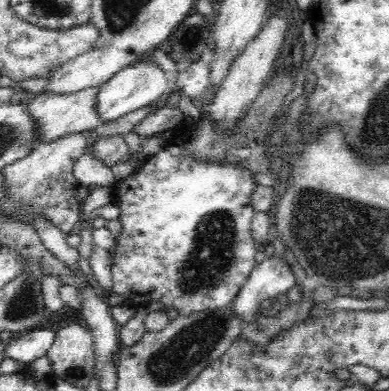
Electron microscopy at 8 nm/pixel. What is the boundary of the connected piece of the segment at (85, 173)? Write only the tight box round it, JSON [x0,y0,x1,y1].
[74,153,116,190]

